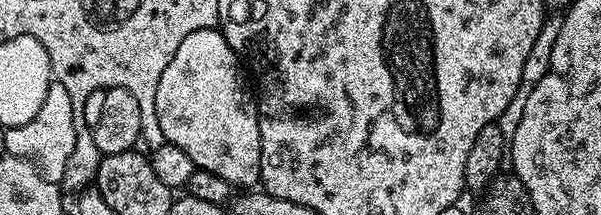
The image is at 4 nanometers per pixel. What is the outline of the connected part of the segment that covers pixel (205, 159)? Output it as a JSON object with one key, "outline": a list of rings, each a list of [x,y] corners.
{"outline":[[[210,27],[197,29],[197,33],[189,33],[189,37],[185,37],[185,41],[177,45],[173,61],[165,65],[161,81],[157,81],[155,102],[157,117],[154,122],[159,126],[162,138],[168,143],[177,145],[177,149],[185,149],[185,153],[189,153],[198,170],[217,173],[217,177],[225,177],[225,181],[229,181],[232,188],[251,189],[259,183],[261,173],[259,104],[249,86],[248,76],[245,71],[243,76],[242,70],[244,71],[244,68],[241,66],[239,56],[231,48],[222,31]]]}

